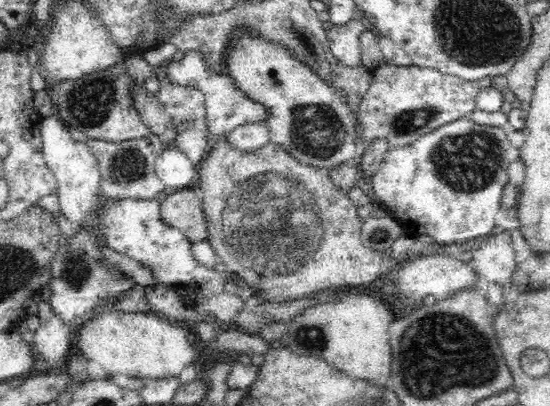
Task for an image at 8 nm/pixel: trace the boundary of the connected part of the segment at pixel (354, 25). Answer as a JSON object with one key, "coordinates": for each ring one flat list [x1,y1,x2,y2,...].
{"coordinates":[[351,19,343,25,335,25,326,30,327,45,337,61,347,67,362,65,359,37,365,30,360,19]]}

